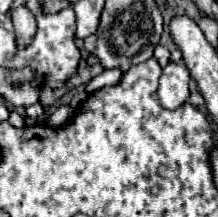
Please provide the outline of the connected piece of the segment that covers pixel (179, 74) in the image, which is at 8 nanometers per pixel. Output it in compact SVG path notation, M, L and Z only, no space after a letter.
M169 62L163 68L161 84L159 84L159 102L167 110L175 110L189 98L189 84L191 76L185 64L181 62Z

